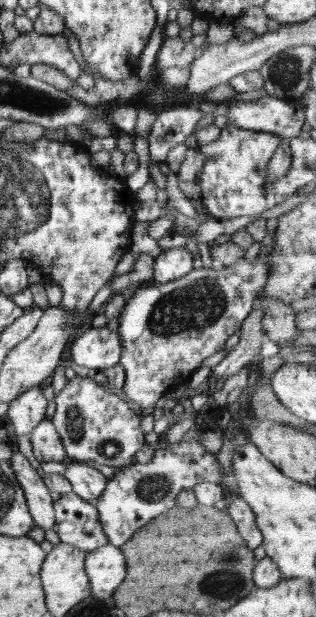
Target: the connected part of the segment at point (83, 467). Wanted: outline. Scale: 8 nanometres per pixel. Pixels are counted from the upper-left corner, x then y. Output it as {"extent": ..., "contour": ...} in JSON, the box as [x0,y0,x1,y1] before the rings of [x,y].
{"extent":[64,460,107,504],"contour":[[[69,460],[64,477],[72,484],[72,491],[78,497],[95,504],[106,489],[107,478],[86,462]]]}

